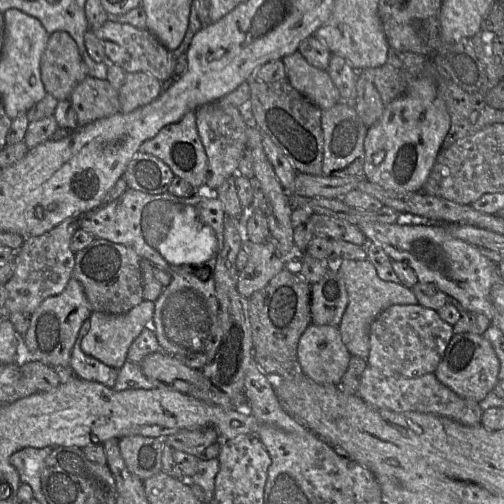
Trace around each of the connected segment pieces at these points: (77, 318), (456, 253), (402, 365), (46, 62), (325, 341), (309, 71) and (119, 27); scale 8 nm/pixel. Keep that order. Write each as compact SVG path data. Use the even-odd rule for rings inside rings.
M71 277L60 294L45 299L30 315L30 326L24 335L24 353L22 355L26 355L26 360L39 361L60 371L63 379L64 377L70 377L72 373L70 370L71 352L80 328L83 322L89 319L91 312L90 304L81 283Z
M369 222L358 225L358 228L368 241L381 246L390 259L406 262L415 271L419 282L434 283L448 296L457 299L466 311L483 314L494 321L495 312L490 293L493 285L500 278L497 264L484 256L476 247L450 235L441 223L405 225Z
M420 304L392 305L383 310L371 324L370 351L366 361L386 375L414 378L434 373L454 334L453 326L441 319L436 310Z
M67 32L49 35L40 61L40 76L45 91L58 101L69 100L74 88L88 76L77 44Z
M311 322L297 345L298 370L322 385L338 385L350 358L338 326Z
M294 52L284 56L286 79L299 93L321 110L327 110L341 101L341 95L327 71L321 70Z
M110 17L100 27L90 29L102 42L108 59L126 72L147 72L161 82L173 76L176 58L147 28L141 29L127 23L120 23Z

